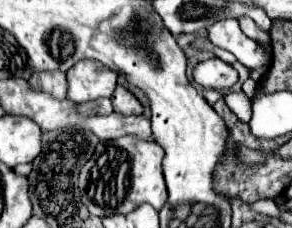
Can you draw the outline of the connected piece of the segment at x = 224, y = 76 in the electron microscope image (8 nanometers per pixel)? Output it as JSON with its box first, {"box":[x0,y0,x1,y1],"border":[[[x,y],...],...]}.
{"box":[193,58,237,90],"border":[[[219,58],[199,62],[193,76],[197,84],[201,84],[203,88],[213,88],[213,90],[229,90],[237,82],[235,68],[225,64]]]}

